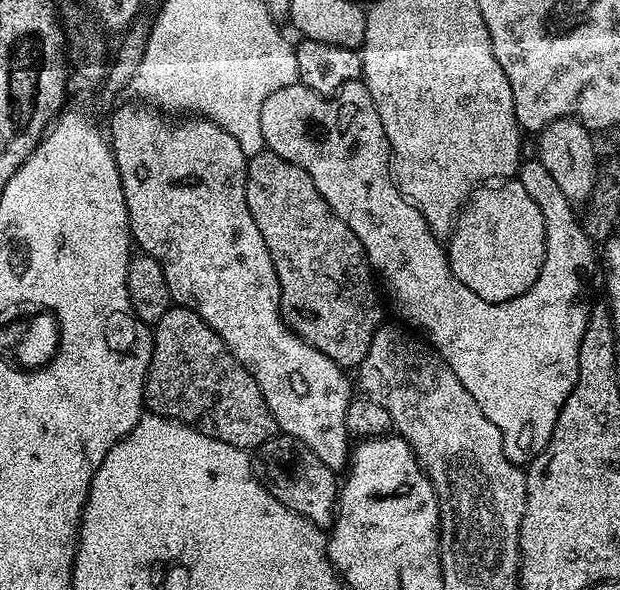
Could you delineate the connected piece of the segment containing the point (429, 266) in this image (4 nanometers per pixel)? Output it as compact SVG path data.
M299 83L277 89L277 93L272 93L269 101L261 105L261 133L266 150L305 169L305 173L313 177L317 193L321 193L337 217L341 217L341 221L353 229L366 249L367 260L378 278L387 282L400 313L435 348L449 369L457 373L457 381L469 389L469 397L481 405L481 413L485 413L485 417L497 425L505 457L520 465L530 464L545 449L553 433L553 425L557 425L557 417L569 393L577 385L579 346L581 337L585 337L589 314L587 291L583 283L591 279L591 266L595 263L597 249L584 233L582 222L577 217L575 220L576 208L572 207L565 193L561 193L549 169L545 169L538 158L531 157L528 163L527 160L520 162L517 172L517 180L545 217L547 252L541 273L527 292L503 304L487 304L454 276L440 236L432 231L423 214L399 192L391 169L391 147L387 144L381 117L366 83L346 83L334 98L313 93Z

